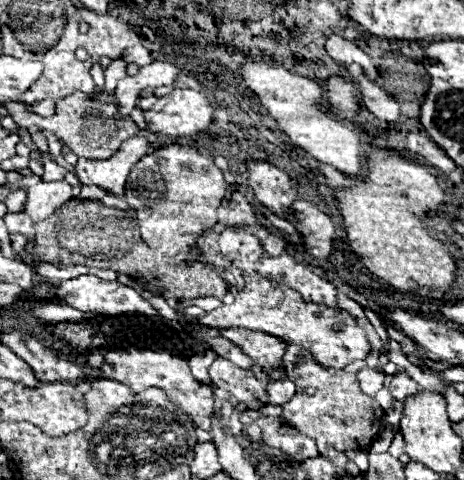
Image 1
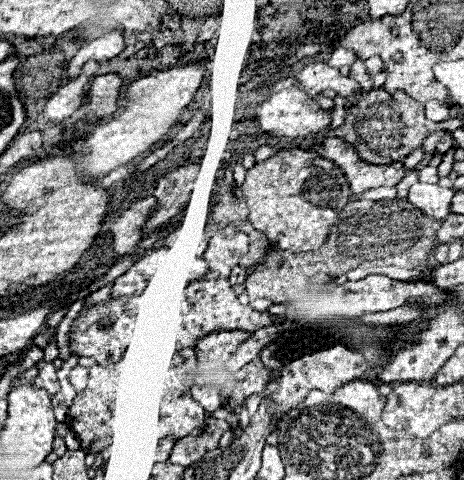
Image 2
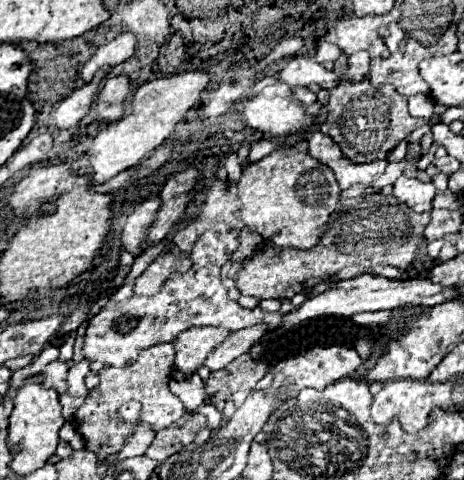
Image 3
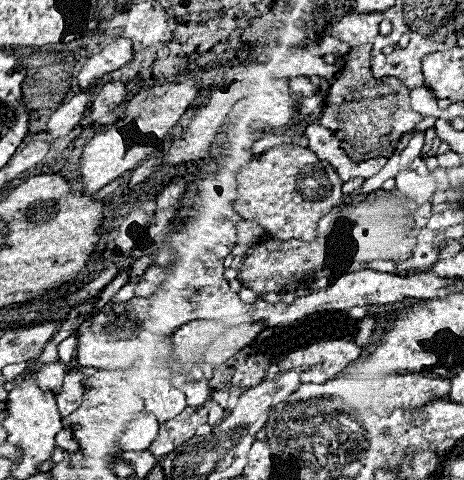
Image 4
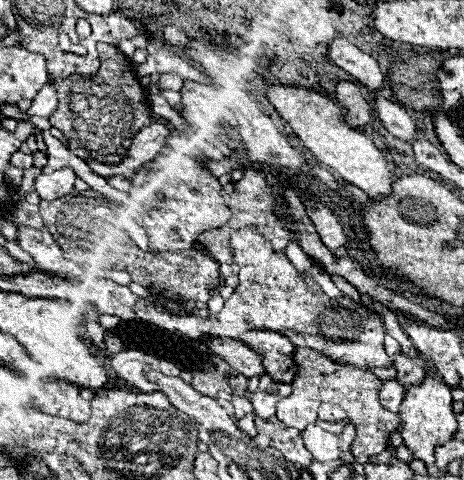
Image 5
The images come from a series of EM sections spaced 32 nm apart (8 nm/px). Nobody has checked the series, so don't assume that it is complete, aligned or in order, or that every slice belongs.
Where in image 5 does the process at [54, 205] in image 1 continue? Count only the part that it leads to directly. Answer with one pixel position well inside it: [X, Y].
[49, 187]

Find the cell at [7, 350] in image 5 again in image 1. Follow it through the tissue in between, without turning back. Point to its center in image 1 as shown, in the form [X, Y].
[0, 362]

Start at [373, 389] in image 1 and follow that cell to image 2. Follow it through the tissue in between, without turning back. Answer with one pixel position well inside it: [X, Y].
[79, 378]

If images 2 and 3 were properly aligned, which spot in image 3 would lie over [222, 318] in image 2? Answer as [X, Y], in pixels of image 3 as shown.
[208, 315]

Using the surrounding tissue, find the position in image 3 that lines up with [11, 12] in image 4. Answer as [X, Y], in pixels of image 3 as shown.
[13, 7]

